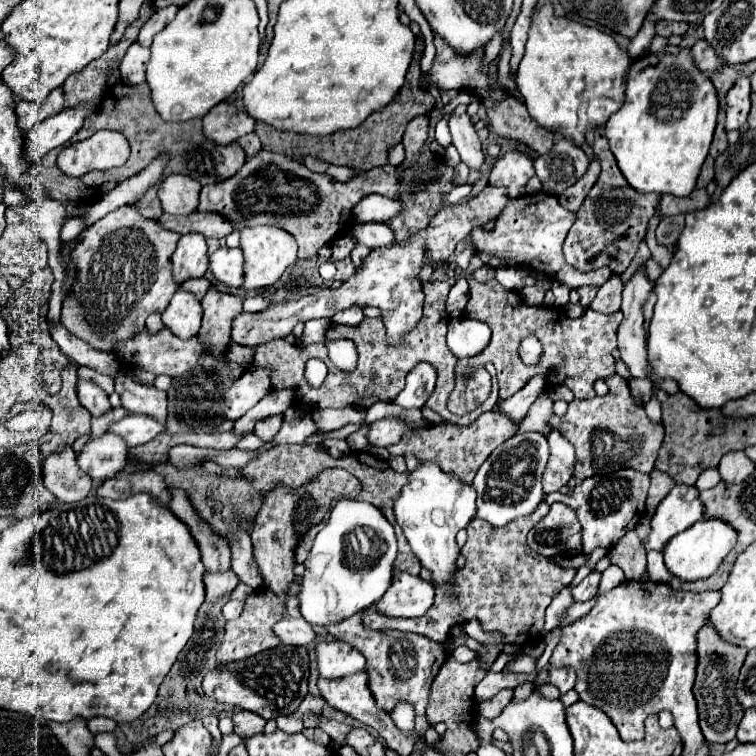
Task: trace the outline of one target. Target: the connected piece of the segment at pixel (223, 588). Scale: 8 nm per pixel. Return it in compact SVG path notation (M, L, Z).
M229 569L229 571L217 571L217 573L203 573L203 583L205 583L206 598L209 600L217 600L225 595L229 595L239 585L237 575Z

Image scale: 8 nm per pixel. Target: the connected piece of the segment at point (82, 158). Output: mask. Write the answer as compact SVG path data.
M103 129L85 141L63 147L57 155L57 167L69 177L79 178L93 170L120 167L129 155L129 143L121 133Z

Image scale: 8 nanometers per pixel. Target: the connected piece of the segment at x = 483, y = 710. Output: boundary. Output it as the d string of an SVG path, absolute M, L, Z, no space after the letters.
M505 689L505 691L500 691L499 695L491 697L489 701L481 702L479 704L480 715L487 719L495 719L495 715L499 715L503 711L503 707L511 701L511 697L513 697L513 691Z

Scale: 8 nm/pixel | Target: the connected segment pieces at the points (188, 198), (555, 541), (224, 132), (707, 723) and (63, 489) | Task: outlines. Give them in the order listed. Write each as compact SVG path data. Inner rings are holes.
M169 175L159 185L159 201L163 213L189 215L197 211L201 183L187 175Z
M553 503L549 513L529 531L527 543L533 551L539 551L539 555L551 557L561 553L567 537L575 533L581 533L575 511L563 503Z
M233 103L215 105L207 117L203 117L203 133L217 145L233 143L235 139L253 131L255 121Z
M707 623L699 631L697 641L699 641L699 651L697 651L699 665L697 665L697 679L693 685L693 693L695 693L697 709L699 709L699 725L707 743L729 743L731 739L735 739L737 725L743 717L743 707L735 699L733 687L737 683L737 675L745 661L747 649L727 645L725 641L721 641L711 623Z
M71 446L58 450L45 459L43 477L49 491L65 503L87 497L93 487L91 477L79 469Z

